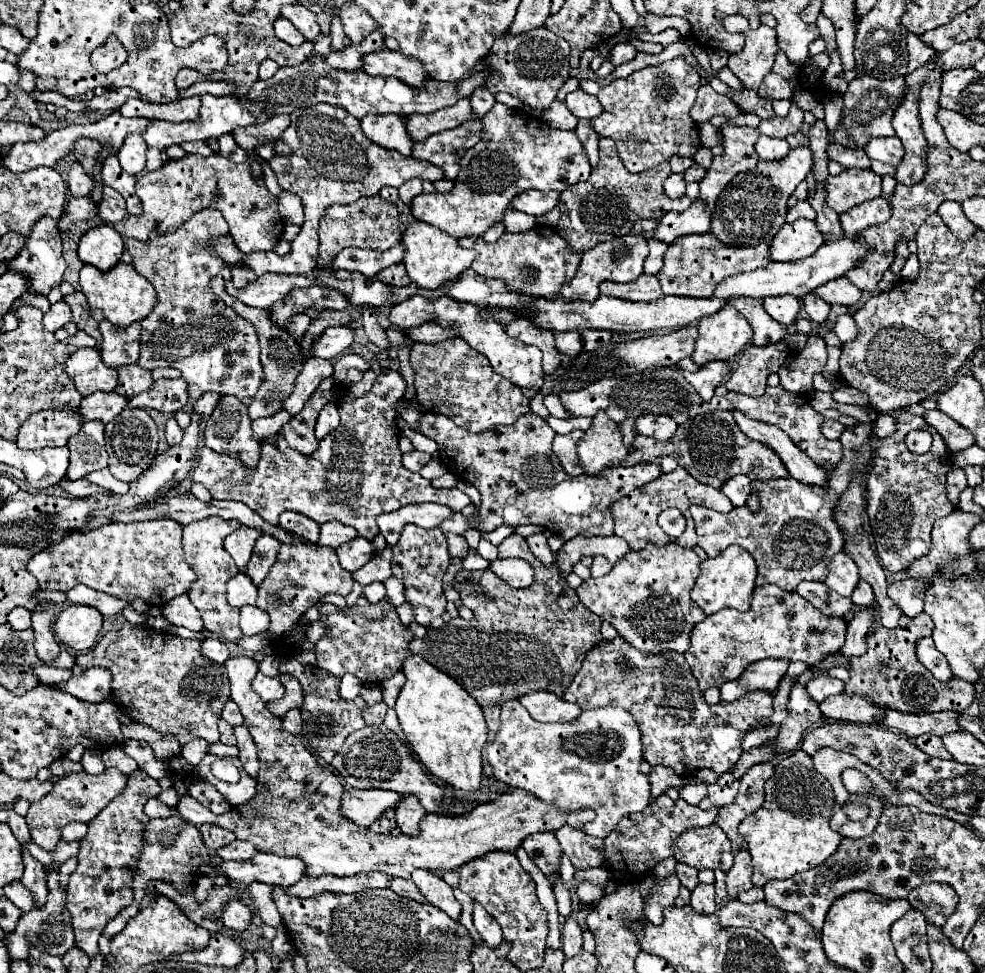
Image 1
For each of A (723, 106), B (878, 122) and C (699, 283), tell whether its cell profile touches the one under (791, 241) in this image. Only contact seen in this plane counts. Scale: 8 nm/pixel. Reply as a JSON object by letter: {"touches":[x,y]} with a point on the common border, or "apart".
{"A":"apart","B":"apart","C":{"touches":[768,253]}}

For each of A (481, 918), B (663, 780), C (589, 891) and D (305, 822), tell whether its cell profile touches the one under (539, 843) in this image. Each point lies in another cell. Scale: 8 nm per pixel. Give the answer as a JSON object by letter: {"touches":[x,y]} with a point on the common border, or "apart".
{"A":"apart","B":"apart","C":"apart","D":{"touches":[534,833]}}

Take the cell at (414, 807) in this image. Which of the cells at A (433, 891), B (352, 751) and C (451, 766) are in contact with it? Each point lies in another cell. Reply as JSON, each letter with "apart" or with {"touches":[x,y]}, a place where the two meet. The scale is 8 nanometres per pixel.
{"A":"apart","B":{"touches":[418,800]},"C":"apart"}

